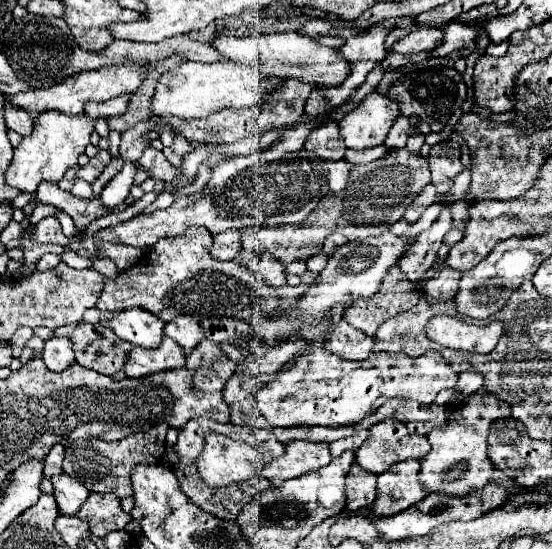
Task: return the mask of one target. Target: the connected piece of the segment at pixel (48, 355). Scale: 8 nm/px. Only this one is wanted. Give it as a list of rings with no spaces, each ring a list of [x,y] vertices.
[[[51,338],[45,342],[43,350],[43,362],[49,370],[61,372],[61,368],[67,368],[69,364],[75,362],[73,346],[69,338]]]

